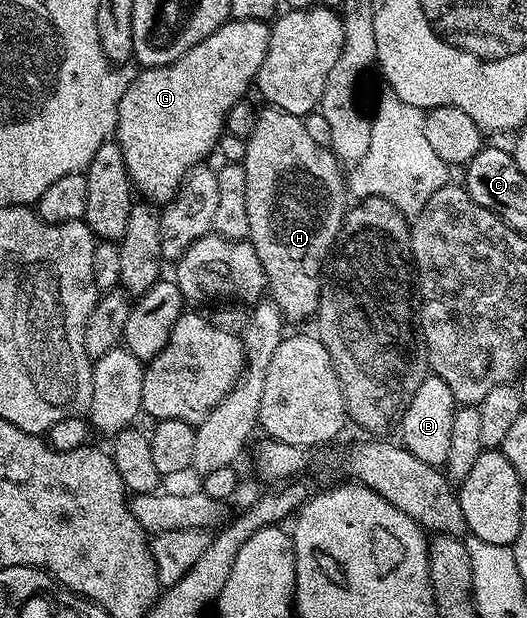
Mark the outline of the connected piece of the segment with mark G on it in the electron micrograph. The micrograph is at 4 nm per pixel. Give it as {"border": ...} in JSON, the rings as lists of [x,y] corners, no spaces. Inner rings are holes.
{"border":[[[233,18],[211,32],[207,40],[199,40],[195,48],[183,52],[183,56],[171,64],[142,69],[142,74],[130,81],[123,92],[123,100],[119,100],[115,140],[121,145],[133,189],[142,199],[153,204],[170,202],[190,170],[204,163],[208,159],[205,157],[218,149],[218,142],[225,130],[227,112],[248,95],[245,93],[254,85],[263,64],[263,56],[267,56],[269,27],[268,21]]]}

